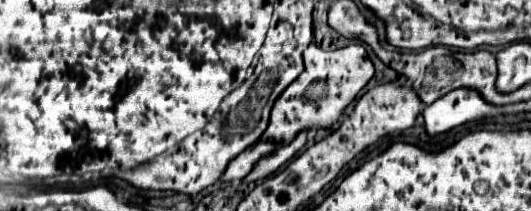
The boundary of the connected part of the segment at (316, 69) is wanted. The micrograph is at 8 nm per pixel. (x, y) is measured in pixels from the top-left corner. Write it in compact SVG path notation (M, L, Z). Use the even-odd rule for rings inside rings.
M313 40L303 52L303 60L305 60L303 74L297 80L293 80L285 88L285 92L277 98L267 130L253 146L245 148L237 158L229 162L229 166L219 178L221 182L243 180L249 174L249 168L253 168L253 164L257 162L257 158L271 154L277 146L291 142L299 130L303 128L311 130L315 126L329 128L335 122L339 122L345 106L373 78L373 62L369 60L367 50L361 44L351 44L339 50L321 50Z

